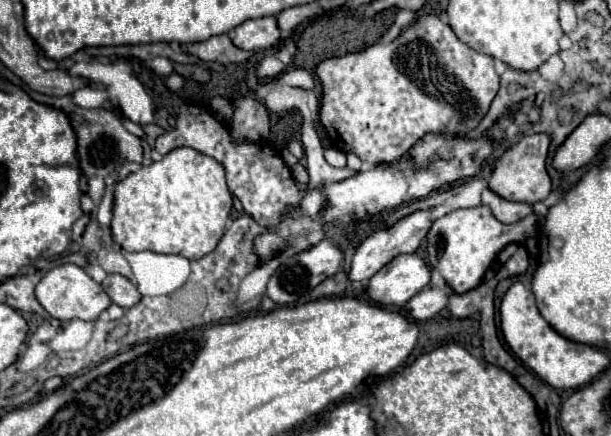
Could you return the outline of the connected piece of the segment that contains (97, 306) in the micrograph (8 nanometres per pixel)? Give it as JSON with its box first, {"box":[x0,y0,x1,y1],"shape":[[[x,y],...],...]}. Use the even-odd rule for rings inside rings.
{"box":[35,263,111,321],"shape":[[[65,263],[65,265],[59,265],[59,267],[51,269],[37,283],[35,295],[37,295],[37,301],[45,307],[45,311],[59,321],[71,321],[71,319],[93,321],[111,303],[109,295],[103,291],[103,287],[99,283],[95,283],[79,265],[73,265],[73,263]]]}

